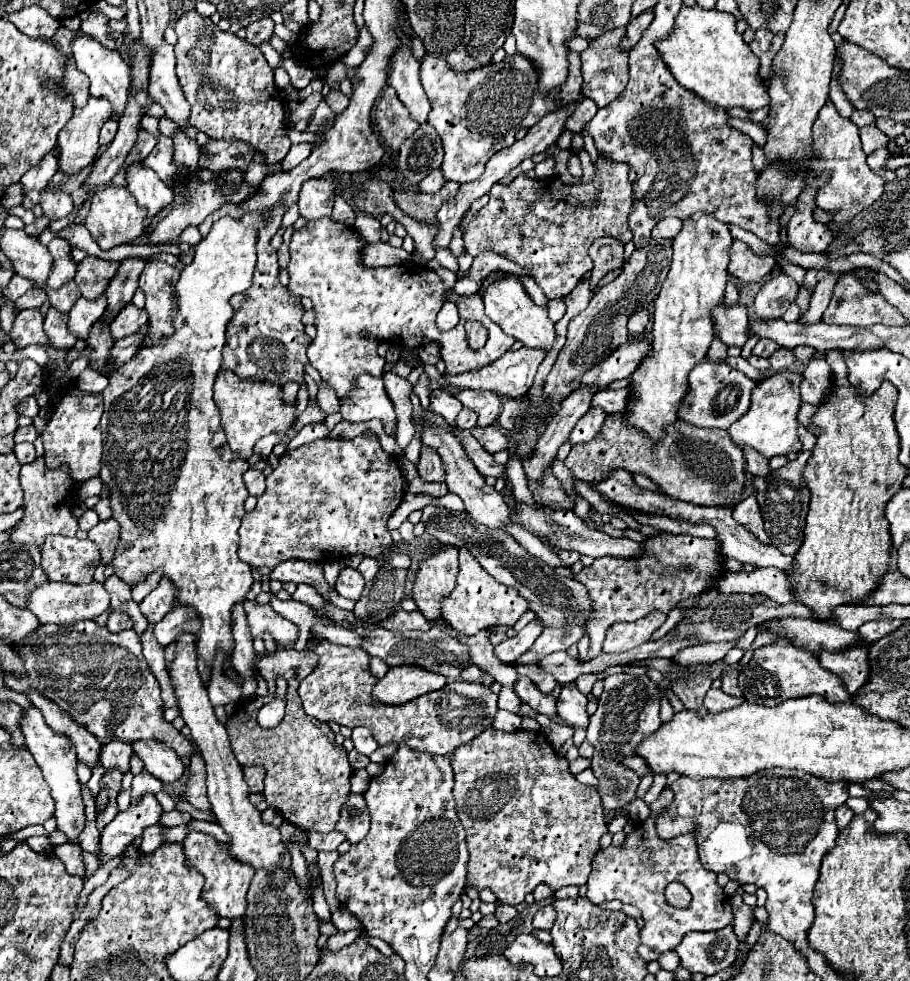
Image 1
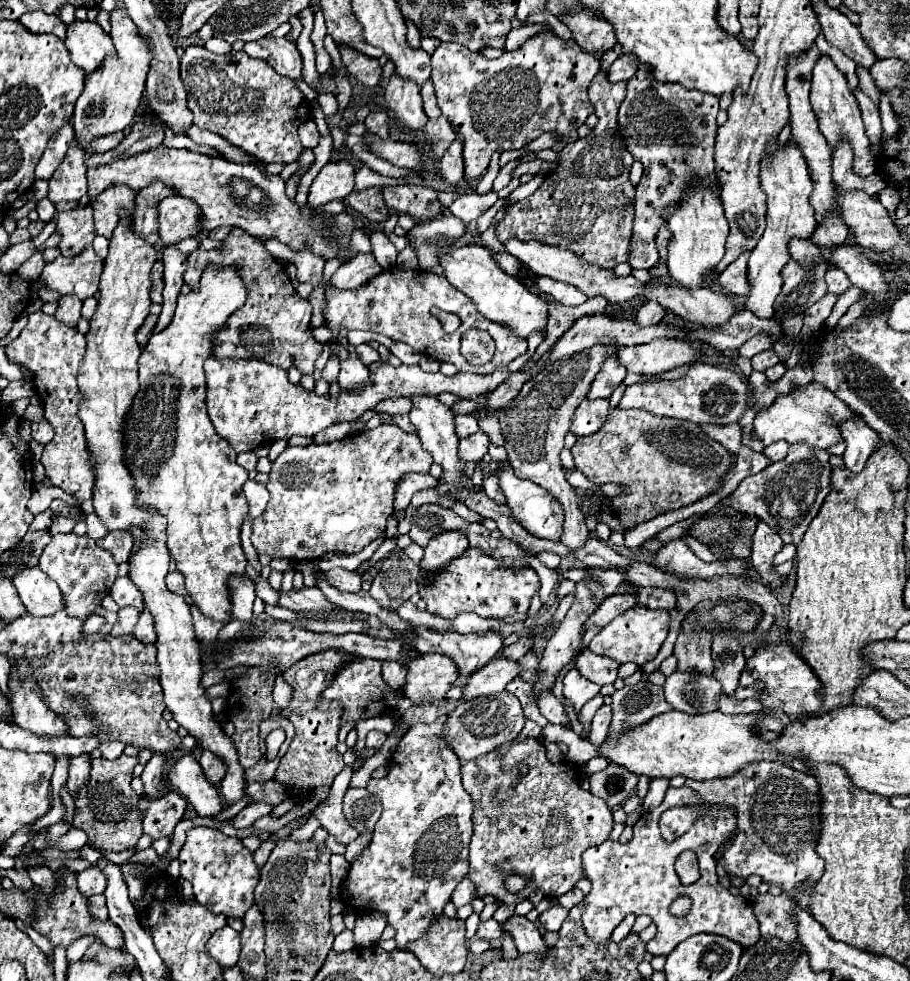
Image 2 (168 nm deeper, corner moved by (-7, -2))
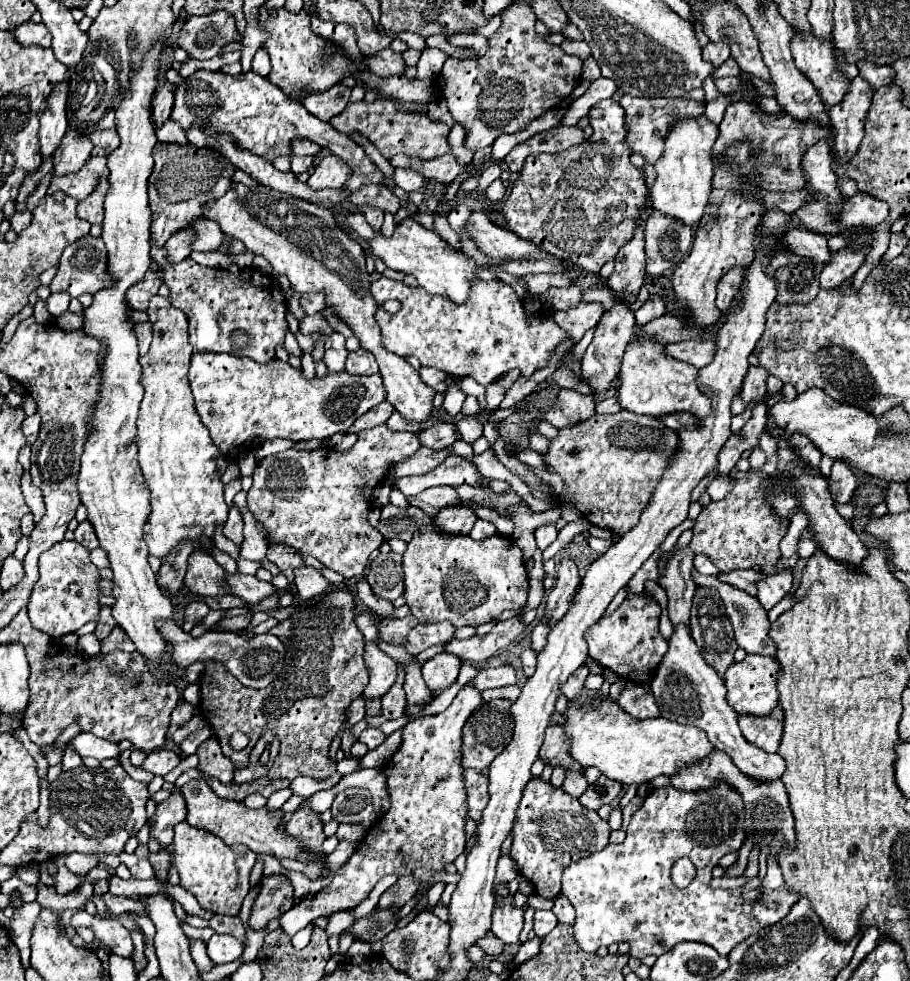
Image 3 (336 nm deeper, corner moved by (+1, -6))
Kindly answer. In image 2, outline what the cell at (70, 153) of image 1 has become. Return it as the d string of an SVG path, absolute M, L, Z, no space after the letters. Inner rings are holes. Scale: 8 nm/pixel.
M116 8L110 12L110 36L116 46L116 56L104 58L102 66L86 76L84 92L80 94L72 124L76 132L76 142L84 148L90 146L92 138L106 136L124 130L136 116L136 110L142 102L142 92L146 88L146 74L150 68L150 46L144 38L140 38L138 28L132 18L126 14L126 8Z

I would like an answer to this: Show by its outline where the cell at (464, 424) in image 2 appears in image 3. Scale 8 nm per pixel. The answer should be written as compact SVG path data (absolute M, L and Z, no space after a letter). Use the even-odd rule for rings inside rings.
M440 420L438 424L430 426L428 430L422 430L418 434L422 446L430 446L432 450L442 450L456 442L456 426L450 420Z

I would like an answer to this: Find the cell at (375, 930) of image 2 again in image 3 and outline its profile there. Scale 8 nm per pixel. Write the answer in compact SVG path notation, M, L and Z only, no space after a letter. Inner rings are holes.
M401 876L381 895L378 902L379 908L402 907L417 892L419 884L420 882L414 876Z

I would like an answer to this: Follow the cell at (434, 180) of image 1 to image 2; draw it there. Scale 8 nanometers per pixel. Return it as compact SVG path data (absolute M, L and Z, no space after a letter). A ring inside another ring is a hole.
M456 138L446 154L442 156L442 178L450 184L458 184L458 180L464 176L464 166L462 166L462 138Z

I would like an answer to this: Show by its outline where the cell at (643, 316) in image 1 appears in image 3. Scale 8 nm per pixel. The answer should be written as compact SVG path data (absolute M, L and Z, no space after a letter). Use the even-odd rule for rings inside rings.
M654 296L654 302L646 302L646 306L640 306L640 310L636 312L636 324L644 326L646 322L650 322L662 314L664 314L664 302L658 296Z

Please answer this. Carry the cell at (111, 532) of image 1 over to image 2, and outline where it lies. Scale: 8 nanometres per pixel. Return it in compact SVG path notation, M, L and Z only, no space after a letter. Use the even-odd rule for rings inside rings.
M114 532L114 534L104 536L98 544L114 554L114 562L116 562L116 564L128 562L130 552L132 552L132 538L130 538L128 534L122 534L122 532L118 534L118 532Z

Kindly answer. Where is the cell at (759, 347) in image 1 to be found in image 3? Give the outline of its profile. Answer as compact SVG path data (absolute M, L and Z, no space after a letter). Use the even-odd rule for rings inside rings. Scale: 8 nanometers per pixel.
M750 366L748 374L744 376L744 384L742 384L742 400L744 404L754 402L754 400L762 400L766 396L766 378L768 378L768 370L762 366Z

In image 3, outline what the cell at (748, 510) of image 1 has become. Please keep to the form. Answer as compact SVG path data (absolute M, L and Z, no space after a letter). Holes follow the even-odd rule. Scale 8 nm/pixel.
M782 562L778 566L782 570L778 570L776 574L762 574L762 578L756 582L758 600L766 610L780 602L792 588L792 570L786 568Z

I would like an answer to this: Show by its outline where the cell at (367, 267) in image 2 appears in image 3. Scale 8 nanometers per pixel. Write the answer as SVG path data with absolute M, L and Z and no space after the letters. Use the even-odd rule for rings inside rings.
M310 292L302 296L302 308L306 314L316 314L326 308L326 294L324 292Z

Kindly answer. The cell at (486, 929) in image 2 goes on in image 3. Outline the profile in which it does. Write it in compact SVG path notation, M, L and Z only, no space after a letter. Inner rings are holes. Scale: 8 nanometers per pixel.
M486 932L486 936L482 936L482 938L478 938L478 940L476 940L476 946L482 948L482 950L484 950L486 954L490 954L490 956L502 954L502 948L504 948L504 944L502 944L494 934L490 934L490 932Z

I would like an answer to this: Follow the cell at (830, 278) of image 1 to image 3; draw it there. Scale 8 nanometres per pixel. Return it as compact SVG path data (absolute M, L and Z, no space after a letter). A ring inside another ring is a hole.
M854 250L834 252L834 258L830 260L830 264L824 266L820 274L820 286L824 290L832 290L840 286L850 274L854 274L860 268L864 258L866 258L864 252L854 252Z

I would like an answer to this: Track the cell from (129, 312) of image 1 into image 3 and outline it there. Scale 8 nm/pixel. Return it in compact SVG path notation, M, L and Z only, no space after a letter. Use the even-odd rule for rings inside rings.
M142 322L136 326L136 334L138 334L138 346L140 346L140 354L148 352L148 346L152 342L152 324L150 322Z

